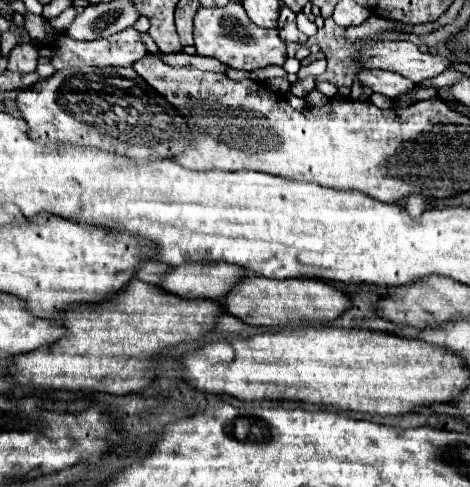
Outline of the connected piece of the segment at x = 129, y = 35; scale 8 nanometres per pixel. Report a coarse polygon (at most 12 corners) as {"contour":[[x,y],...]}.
{"contour":[[133,26],[81,42],[53,42],[51,66],[133,66],[147,56]]}

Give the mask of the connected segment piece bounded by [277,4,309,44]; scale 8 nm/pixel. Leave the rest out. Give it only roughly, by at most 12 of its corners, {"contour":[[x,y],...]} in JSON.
{"contour":[[285,4],[277,24],[285,42],[305,44],[309,38],[297,28],[295,12]]}

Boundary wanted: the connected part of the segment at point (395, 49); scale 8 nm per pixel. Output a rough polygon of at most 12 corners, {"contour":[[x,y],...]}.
{"contour":[[407,40],[369,42],[365,68],[397,72],[413,82],[451,66]]}

